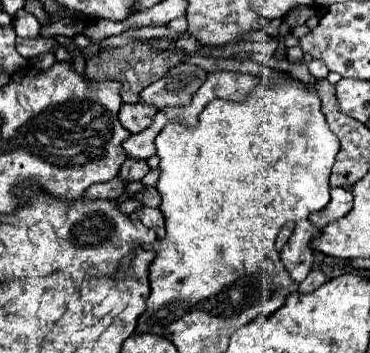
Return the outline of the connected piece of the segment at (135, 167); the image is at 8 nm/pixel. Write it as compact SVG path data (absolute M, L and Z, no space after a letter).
M128 158L128 160L122 164L122 168L120 168L120 172L118 172L118 178L124 180L124 182L138 182L138 180L142 180L148 172L150 172L150 168L148 168L146 162L142 162L142 160L130 160L130 158Z

